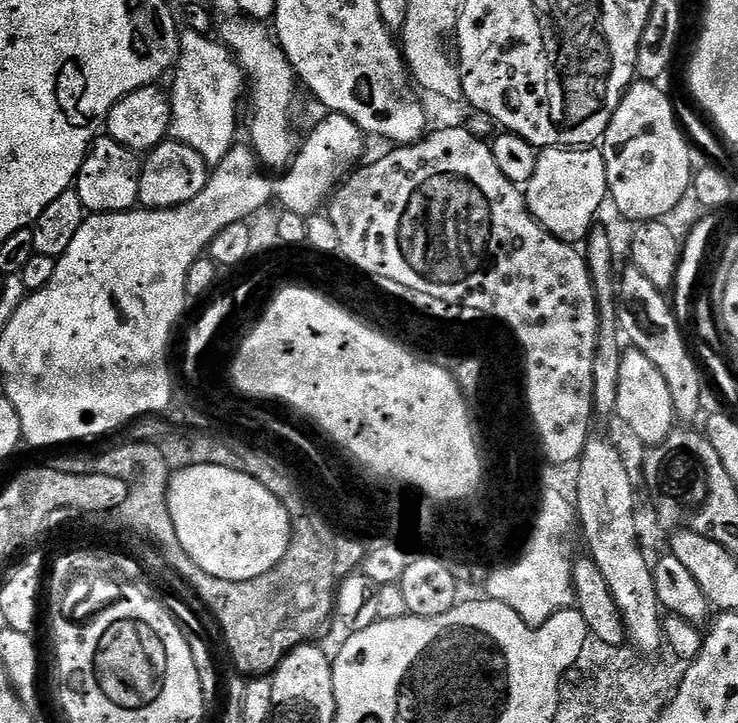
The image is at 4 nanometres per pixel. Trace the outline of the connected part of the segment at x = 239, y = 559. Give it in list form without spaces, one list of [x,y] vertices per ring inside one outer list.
[[[203,464],[173,471],[168,481],[168,510],[182,550],[186,550],[197,567],[206,570],[206,574],[214,578],[235,584],[274,570],[292,541],[292,519],[288,516],[284,501],[239,467]]]

